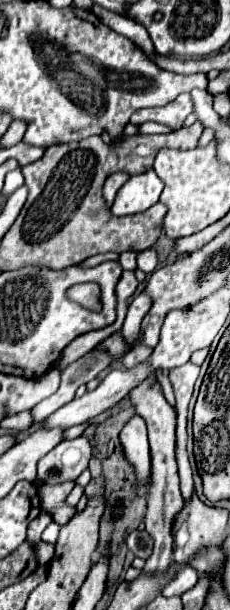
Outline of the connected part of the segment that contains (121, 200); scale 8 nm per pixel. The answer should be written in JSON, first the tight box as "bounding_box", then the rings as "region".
{"bounding_box":[110,169,164,217],"region":[[[148,169],[140,175],[130,175],[130,179],[118,189],[118,195],[116,195],[110,211],[118,217],[146,211],[148,207],[158,203],[162,187],[164,187],[164,183],[154,173],[154,169]]]}

